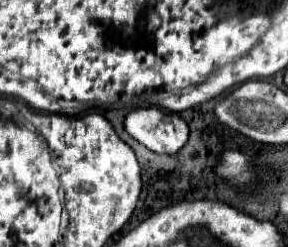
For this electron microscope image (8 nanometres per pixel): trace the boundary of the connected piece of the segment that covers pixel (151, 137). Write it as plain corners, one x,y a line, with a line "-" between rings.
139,108
127,114
125,130
155,154
177,154
187,138
187,122
159,108

